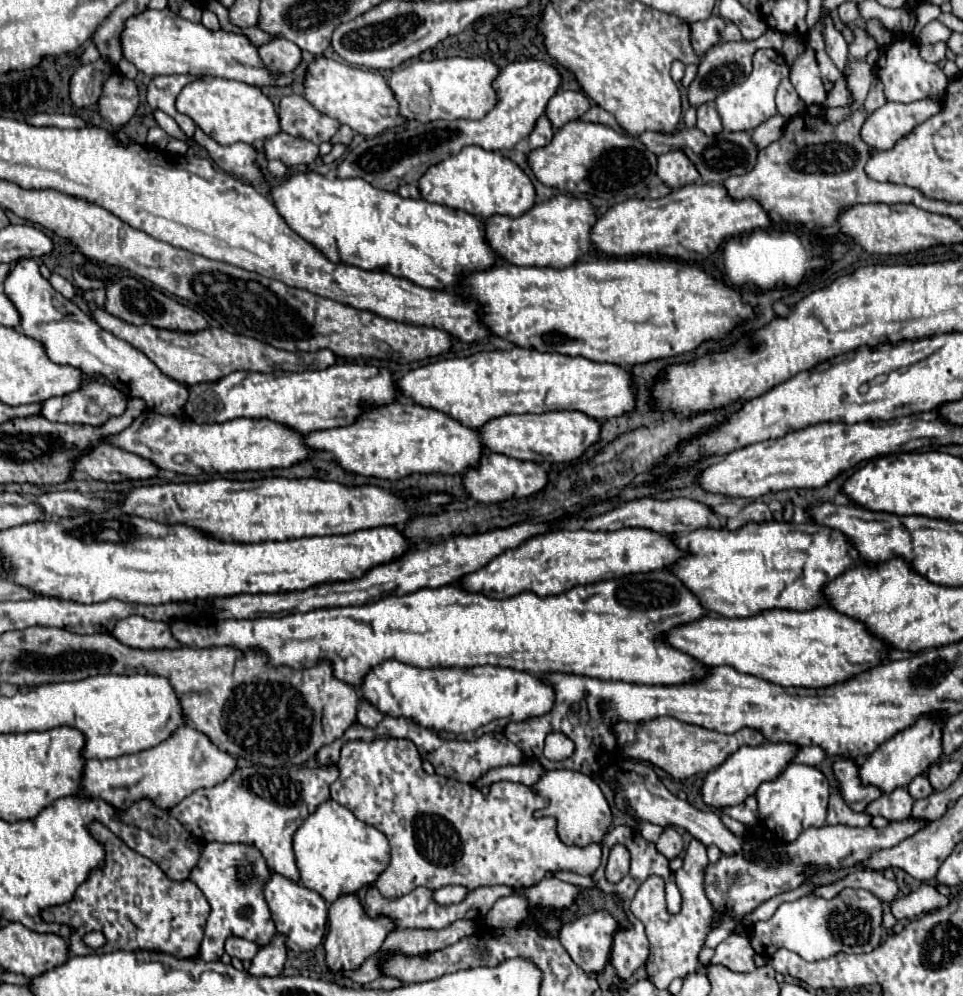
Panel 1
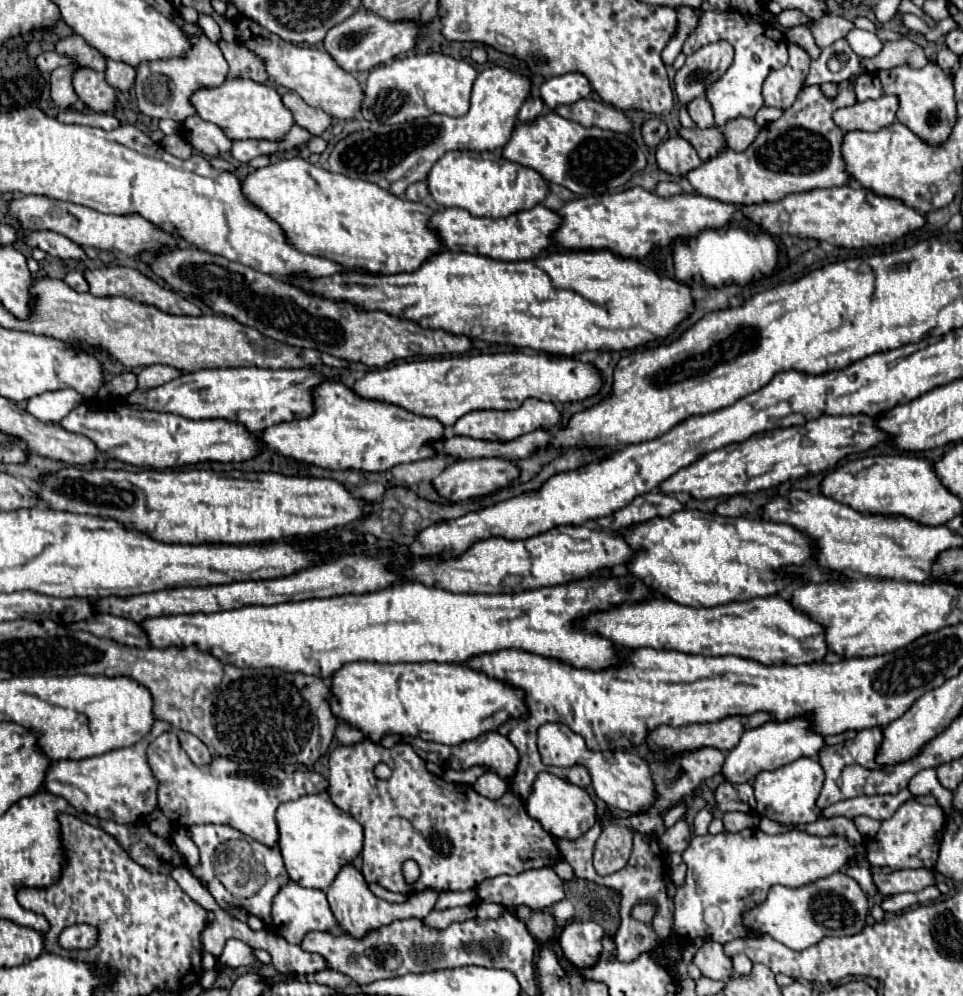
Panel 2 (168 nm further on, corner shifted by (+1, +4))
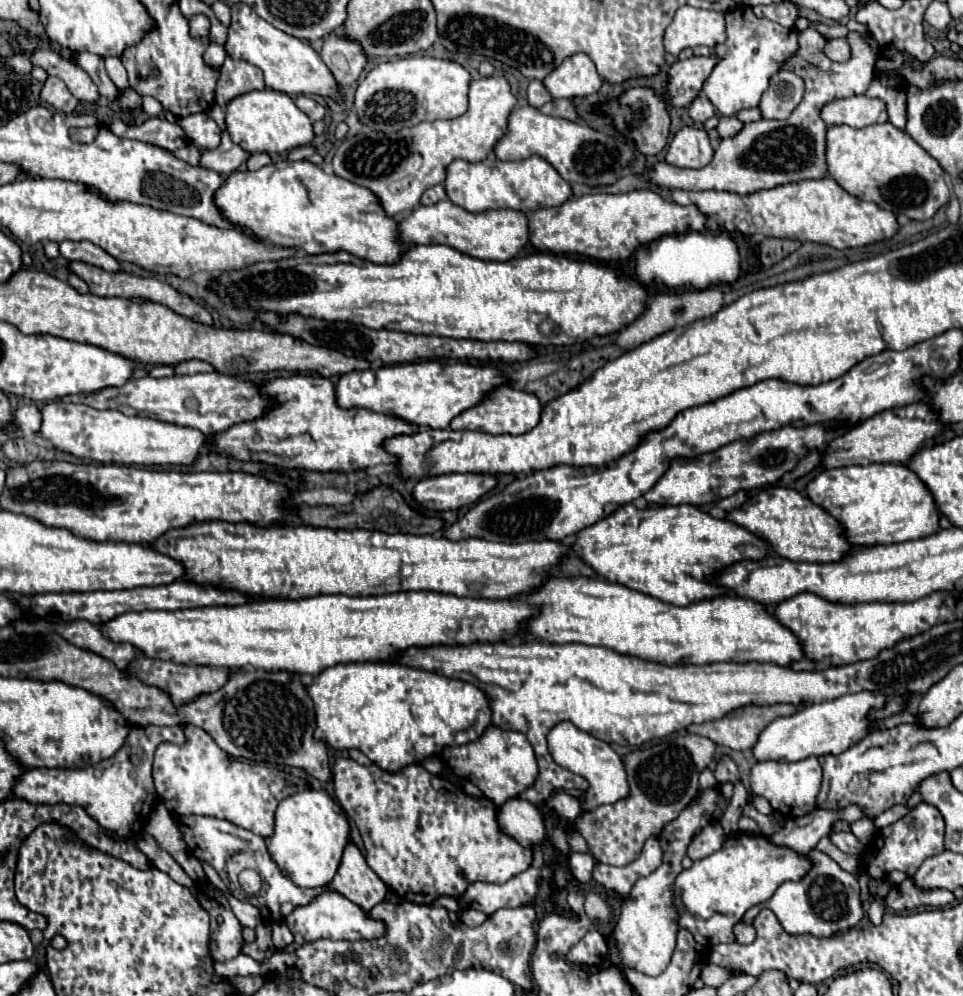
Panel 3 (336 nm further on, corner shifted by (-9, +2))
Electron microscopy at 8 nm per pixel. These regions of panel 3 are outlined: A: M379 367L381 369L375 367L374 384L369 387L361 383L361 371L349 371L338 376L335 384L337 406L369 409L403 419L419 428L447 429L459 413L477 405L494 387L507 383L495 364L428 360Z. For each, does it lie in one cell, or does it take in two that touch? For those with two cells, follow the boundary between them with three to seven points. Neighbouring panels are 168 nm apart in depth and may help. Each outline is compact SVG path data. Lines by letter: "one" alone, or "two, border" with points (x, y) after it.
A: one

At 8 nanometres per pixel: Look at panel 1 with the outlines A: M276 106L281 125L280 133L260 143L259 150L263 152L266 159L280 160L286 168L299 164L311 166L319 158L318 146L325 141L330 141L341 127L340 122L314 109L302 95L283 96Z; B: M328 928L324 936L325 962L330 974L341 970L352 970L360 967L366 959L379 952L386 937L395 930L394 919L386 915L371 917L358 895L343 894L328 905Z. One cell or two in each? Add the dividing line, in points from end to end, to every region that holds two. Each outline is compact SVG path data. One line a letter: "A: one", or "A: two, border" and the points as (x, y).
A: two, border (281, 130), (293, 136), (306, 138), (318, 145)
B: one

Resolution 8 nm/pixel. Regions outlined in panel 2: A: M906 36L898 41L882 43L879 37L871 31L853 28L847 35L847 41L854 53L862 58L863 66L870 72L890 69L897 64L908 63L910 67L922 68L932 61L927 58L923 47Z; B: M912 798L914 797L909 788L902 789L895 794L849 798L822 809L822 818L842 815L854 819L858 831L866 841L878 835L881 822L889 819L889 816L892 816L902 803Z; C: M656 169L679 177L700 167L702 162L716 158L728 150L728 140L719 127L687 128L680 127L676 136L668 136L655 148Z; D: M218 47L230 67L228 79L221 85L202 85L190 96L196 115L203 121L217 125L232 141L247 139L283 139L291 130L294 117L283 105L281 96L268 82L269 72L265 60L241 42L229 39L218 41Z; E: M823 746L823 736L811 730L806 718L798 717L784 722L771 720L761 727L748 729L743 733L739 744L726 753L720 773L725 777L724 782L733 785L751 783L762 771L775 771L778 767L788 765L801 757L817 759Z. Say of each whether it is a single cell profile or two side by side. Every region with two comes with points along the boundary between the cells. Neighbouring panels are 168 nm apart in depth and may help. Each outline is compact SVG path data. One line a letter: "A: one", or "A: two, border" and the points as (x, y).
A: two, border (884, 43), (874, 56), (862, 58)
B: two, border (854, 819), (859, 815), (865, 815), (881, 821)
C: two, border (678, 134), (690, 144), (701, 162)
D: two, border (228, 77), (248, 77), (258, 82), (268, 83)
E: one

